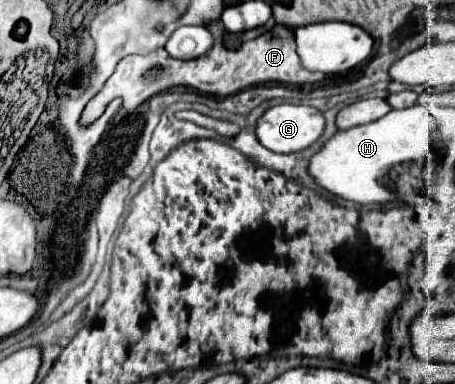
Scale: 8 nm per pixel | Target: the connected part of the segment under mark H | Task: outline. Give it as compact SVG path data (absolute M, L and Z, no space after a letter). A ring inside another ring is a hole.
M425 106L391 110L375 122L337 130L335 136L311 156L307 172L319 188L355 204L407 202L409 196L421 190L425 180L433 178L427 164L433 132L435 120Z

